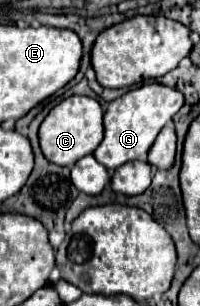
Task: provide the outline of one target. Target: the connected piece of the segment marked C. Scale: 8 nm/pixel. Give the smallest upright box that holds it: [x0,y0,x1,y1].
[39,96,103,166]

